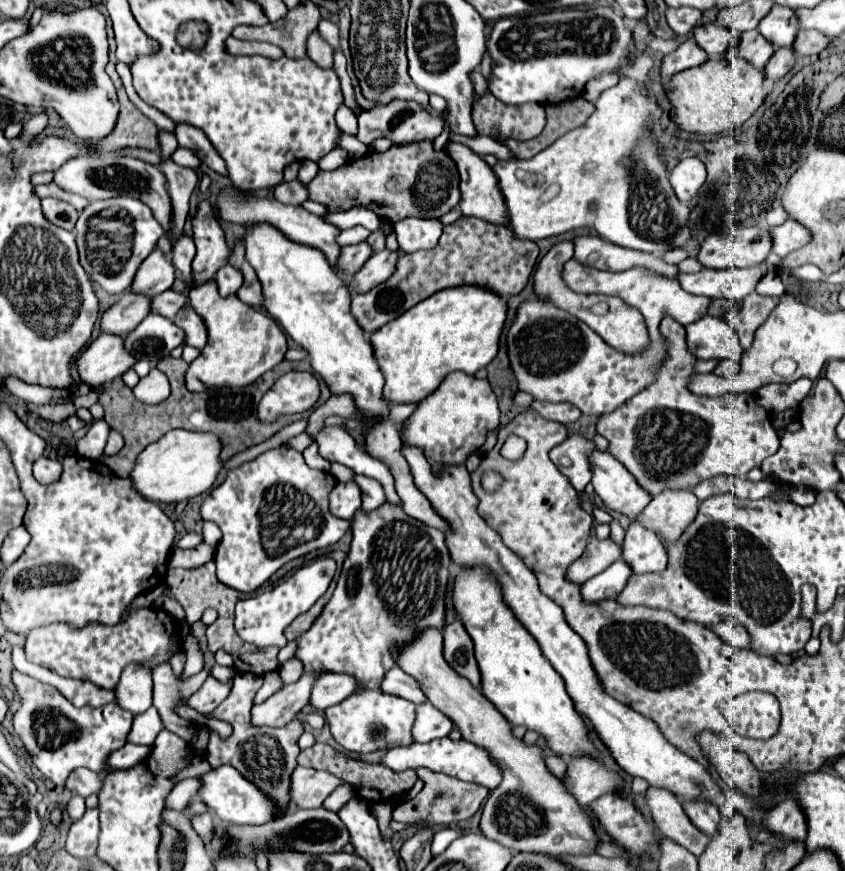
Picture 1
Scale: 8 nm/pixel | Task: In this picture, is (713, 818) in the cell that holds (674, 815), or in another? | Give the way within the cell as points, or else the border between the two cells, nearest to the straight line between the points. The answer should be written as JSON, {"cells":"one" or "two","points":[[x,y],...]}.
{"cells":"two","points":[[682,802],[682,808],[693,824],[693,827],[696,827],[697,831],[710,838]]}

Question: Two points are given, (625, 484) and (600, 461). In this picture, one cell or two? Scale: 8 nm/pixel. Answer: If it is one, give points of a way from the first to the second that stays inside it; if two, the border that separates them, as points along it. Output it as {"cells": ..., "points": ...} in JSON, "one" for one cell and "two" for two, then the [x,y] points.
{"cells":"one","points":[[616,468]]}

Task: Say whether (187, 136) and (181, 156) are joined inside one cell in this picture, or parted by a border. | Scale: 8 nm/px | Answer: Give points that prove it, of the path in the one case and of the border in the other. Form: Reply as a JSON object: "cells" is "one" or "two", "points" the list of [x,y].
{"cells":"two","points":[[179,145],[181,147],[188,148],[189,151],[195,152],[197,159],[200,159],[202,164]]}

